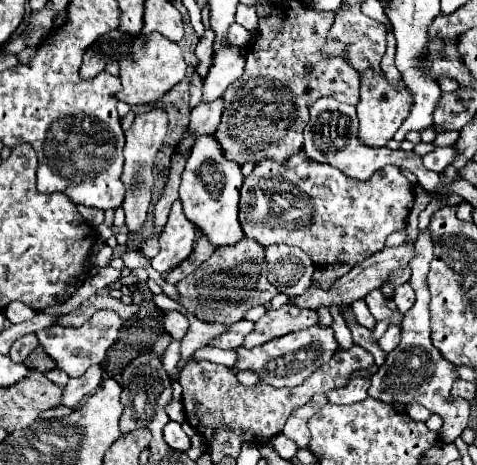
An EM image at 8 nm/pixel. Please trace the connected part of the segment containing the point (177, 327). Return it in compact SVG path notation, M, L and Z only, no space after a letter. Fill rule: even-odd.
M164 311L164 327L174 339L182 339L188 331L188 321L178 311Z

